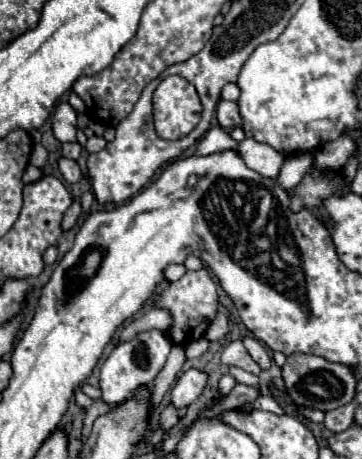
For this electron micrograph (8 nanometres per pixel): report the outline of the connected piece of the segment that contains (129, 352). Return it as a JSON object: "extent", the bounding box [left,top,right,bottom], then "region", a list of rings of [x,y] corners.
{"extent":[99,330,173,408],"region":[[[159,330],[141,332],[131,342],[119,344],[101,366],[101,374],[99,374],[99,388],[103,392],[101,400],[109,408],[117,408],[119,404],[125,404],[127,400],[131,400],[135,396],[137,388],[151,386],[153,380],[157,378],[157,374],[161,372],[161,368],[165,366],[165,360],[169,356],[171,346],[173,344],[171,344],[169,336]]]}

